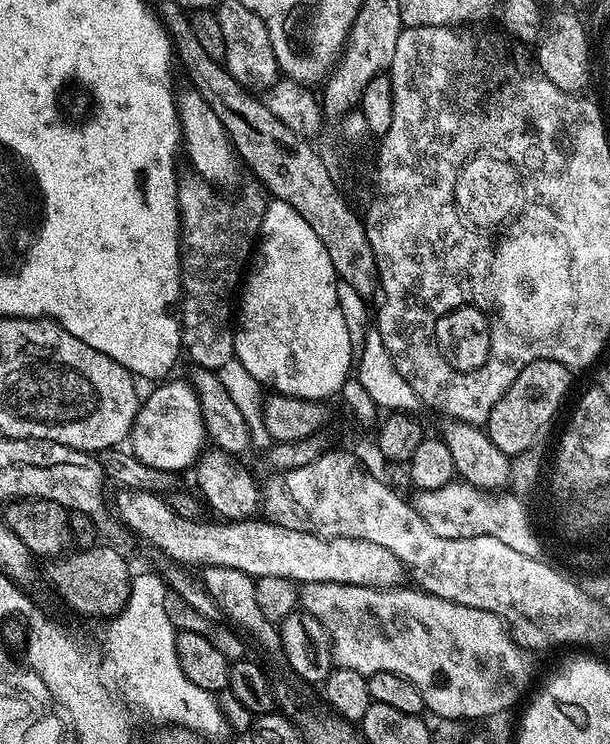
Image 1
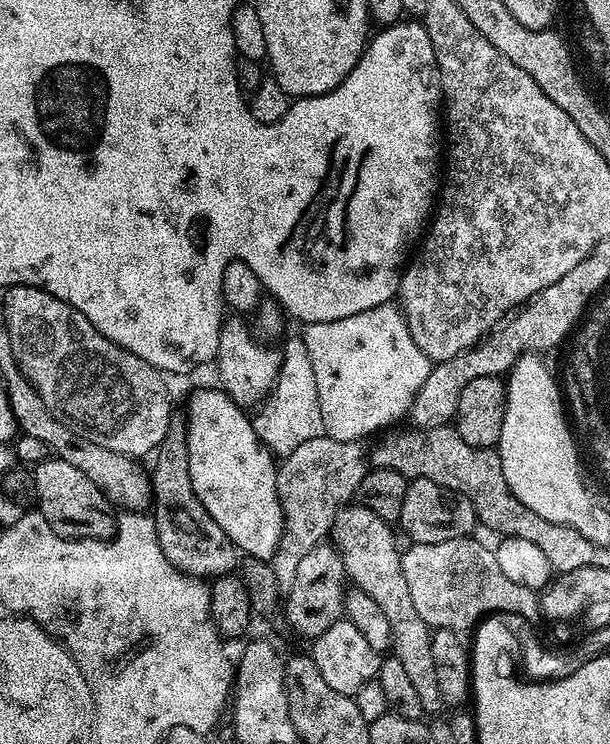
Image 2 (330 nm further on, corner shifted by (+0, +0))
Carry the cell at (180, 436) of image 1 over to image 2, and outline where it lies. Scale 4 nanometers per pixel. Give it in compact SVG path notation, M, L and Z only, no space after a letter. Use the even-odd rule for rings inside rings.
M219 387L198 389L188 400L186 415L188 418L188 449L190 450L190 482L194 482L194 494L198 494L198 502L202 502L202 506L206 506L206 510L210 510L210 518L214 518L214 522L218 522L218 526L222 526L224 533L232 539L233 544L245 557L252 557L265 562L271 561L273 554L278 550L278 542L282 538L282 530L284 529L284 515L282 514L282 506L278 498L278 486L276 485L278 464L273 453L269 452L267 446L258 438L249 413L243 407L237 405Z

